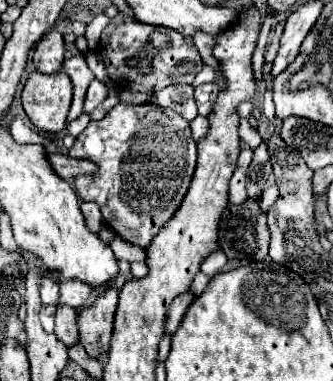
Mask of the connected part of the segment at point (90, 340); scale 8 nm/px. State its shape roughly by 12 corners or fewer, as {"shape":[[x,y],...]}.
{"shape":[[111,285],[77,315],[91,357],[109,351],[117,289]]}

